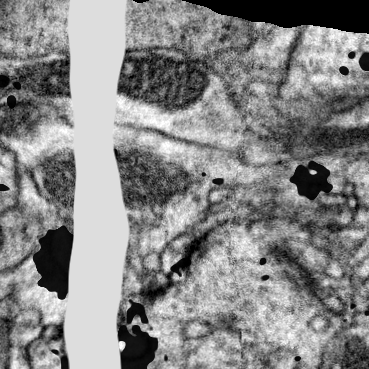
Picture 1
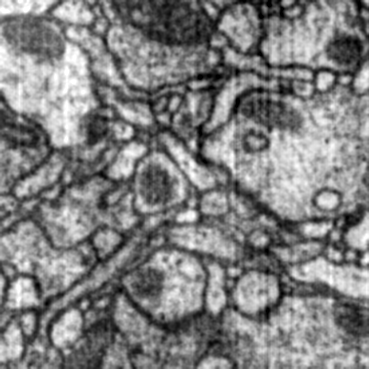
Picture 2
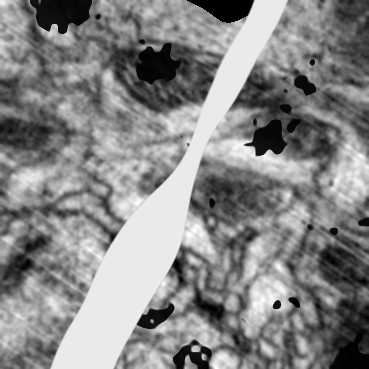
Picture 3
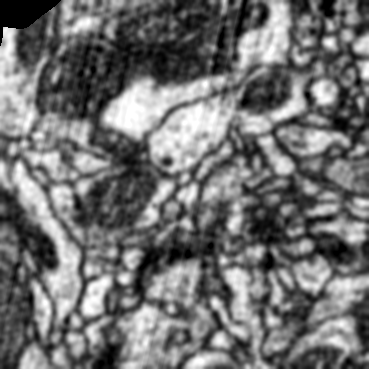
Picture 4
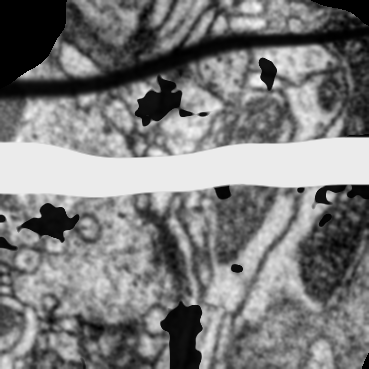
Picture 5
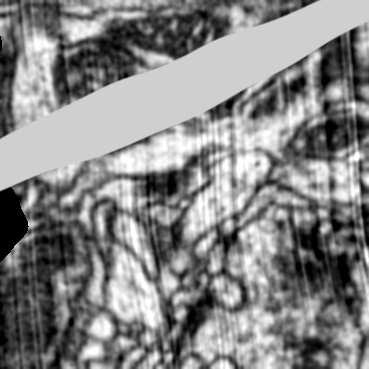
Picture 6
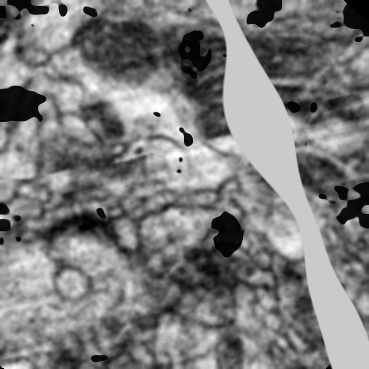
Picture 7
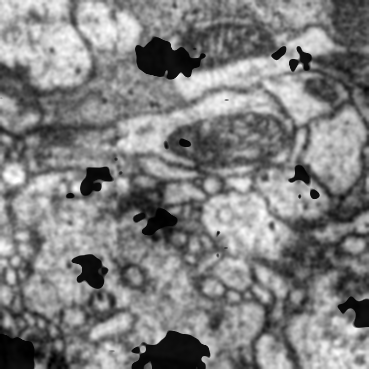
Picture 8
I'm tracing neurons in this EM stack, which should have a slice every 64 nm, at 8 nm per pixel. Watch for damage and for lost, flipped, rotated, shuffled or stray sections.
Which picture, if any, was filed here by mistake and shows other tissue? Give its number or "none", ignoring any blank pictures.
2

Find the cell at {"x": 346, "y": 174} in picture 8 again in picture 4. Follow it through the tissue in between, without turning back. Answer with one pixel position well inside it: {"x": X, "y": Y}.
{"x": 15, "y": 37}

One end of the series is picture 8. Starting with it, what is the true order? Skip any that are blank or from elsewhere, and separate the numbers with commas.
8, 5, 1, 3, 6, 7, 4

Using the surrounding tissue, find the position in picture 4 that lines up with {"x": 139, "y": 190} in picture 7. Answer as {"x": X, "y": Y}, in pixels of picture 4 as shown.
{"x": 168, "y": 199}

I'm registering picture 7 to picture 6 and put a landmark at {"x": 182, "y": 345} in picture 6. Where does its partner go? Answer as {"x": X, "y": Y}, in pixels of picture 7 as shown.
{"x": 63, "y": 227}

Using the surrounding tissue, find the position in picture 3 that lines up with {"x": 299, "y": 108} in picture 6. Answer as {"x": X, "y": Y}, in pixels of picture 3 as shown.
{"x": 68, "y": 109}

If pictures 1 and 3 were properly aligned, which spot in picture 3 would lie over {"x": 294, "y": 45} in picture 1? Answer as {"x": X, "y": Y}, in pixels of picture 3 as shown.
{"x": 36, "y": 34}

